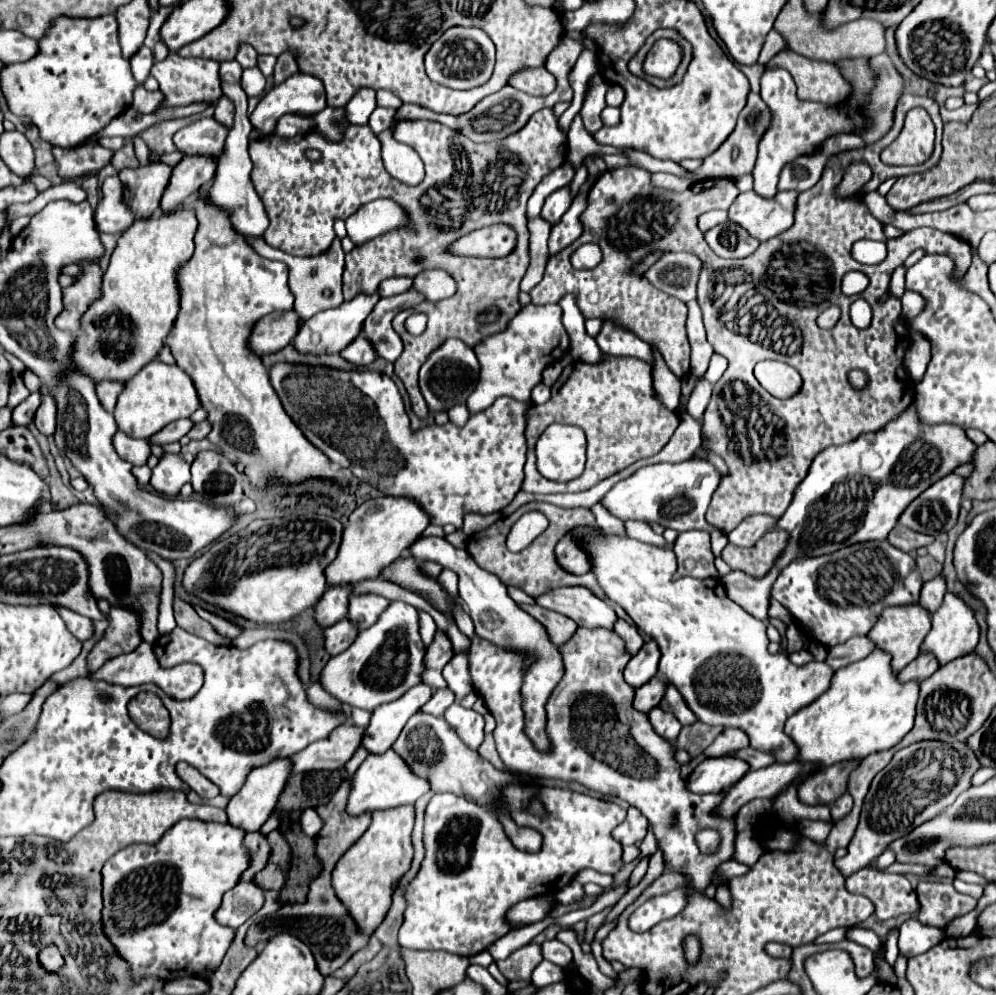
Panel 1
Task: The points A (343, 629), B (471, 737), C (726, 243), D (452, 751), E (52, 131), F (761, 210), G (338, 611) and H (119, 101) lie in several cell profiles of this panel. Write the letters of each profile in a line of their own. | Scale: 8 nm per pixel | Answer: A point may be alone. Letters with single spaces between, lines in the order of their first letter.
A
B
C
D
E H
F
G

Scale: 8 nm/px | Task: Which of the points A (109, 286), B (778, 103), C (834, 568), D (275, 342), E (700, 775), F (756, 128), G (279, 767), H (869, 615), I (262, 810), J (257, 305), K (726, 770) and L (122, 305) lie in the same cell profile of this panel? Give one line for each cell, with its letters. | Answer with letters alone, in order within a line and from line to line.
A L
B
C H
D
E K
F
G I
J

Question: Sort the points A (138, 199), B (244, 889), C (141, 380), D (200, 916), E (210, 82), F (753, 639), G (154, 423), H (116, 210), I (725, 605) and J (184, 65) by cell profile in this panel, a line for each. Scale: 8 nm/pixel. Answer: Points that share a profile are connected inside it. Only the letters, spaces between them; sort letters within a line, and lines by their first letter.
A
B
C G
D
E J
F I
H

